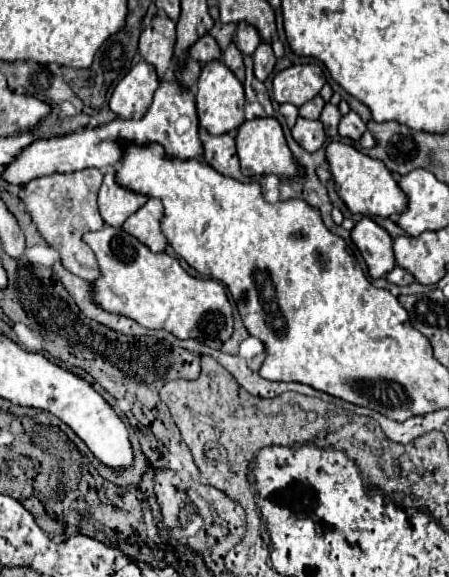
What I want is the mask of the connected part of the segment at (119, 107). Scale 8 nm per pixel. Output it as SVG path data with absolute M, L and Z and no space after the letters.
M139 62L115 86L109 98L109 108L119 118L139 120L149 110L157 88L159 88L159 78L155 68L151 68L151 64L147 62Z

